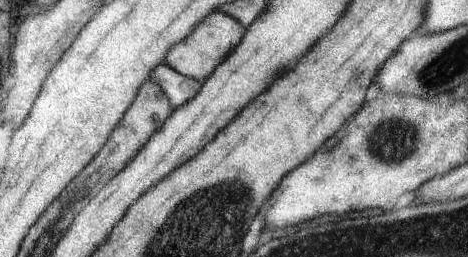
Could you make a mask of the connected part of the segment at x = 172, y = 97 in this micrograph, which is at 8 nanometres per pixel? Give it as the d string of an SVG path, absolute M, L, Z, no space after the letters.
M164 62L158 63L150 71L149 79L163 89L174 109L195 97L202 86L202 82L187 77L185 74L181 75Z

